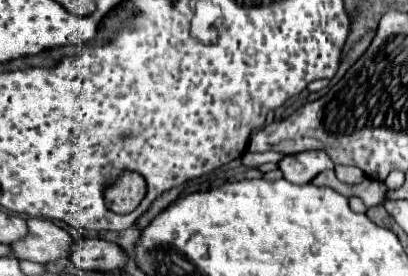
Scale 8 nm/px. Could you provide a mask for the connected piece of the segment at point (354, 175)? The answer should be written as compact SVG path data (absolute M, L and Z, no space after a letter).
M336 165L334 173L344 183L360 183L366 179L366 175L358 167L352 167L352 165Z

